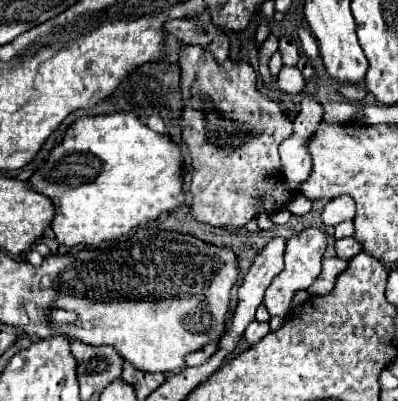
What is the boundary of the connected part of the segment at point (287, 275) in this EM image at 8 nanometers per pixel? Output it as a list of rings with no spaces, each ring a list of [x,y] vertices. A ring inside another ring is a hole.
[[[306,228],[298,234],[294,234],[286,242],[286,252],[284,252],[286,268],[272,280],[272,284],[268,286],[266,296],[264,296],[264,304],[270,312],[270,316],[286,316],[290,310],[290,300],[292,300],[294,292],[306,290],[316,280],[316,276],[320,274],[320,262],[322,262],[324,250],[326,250],[326,232],[318,230],[318,228]]]

